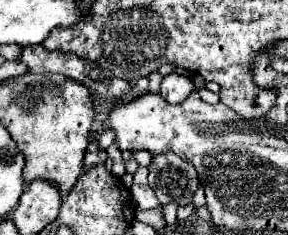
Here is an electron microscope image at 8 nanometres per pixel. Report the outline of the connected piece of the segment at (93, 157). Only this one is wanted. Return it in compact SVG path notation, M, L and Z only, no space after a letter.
M93 141L93 143L89 145L89 149L87 149L87 155L85 155L83 173L87 173L87 169L91 169L91 167L95 167L95 165L105 163L105 159L107 159L107 153L105 153L105 151L99 151L99 149L97 149L97 141Z

